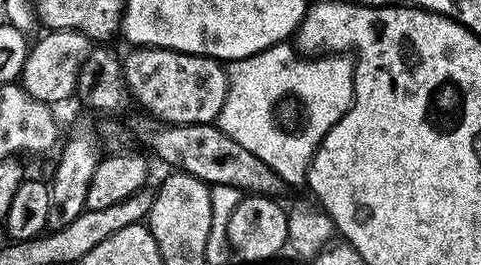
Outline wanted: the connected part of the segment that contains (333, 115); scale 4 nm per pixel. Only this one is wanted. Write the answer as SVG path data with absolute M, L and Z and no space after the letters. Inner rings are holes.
M282 44L247 60L234 62L228 71L229 95L219 119L221 131L231 136L235 144L247 148L247 152L259 156L259 160L291 188L304 187L309 181L313 155L329 133L330 124L340 122L341 116L354 104L354 63L345 56L306 60L292 45ZM289 97L298 98L305 105L305 127L294 134L277 127L277 105Z

